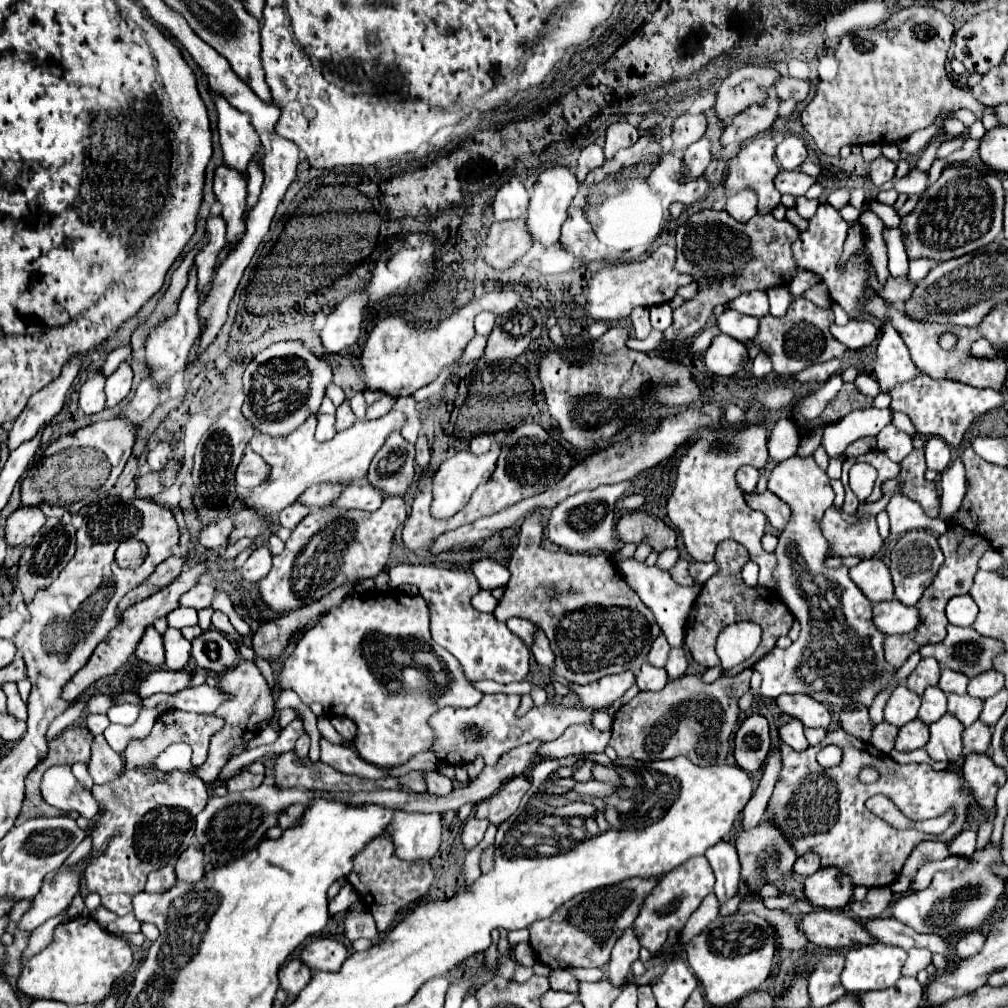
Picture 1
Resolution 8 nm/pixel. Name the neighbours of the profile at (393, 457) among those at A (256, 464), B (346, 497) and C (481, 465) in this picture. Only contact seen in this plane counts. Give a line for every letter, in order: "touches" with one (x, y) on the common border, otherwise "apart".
A: apart
B: touches (374, 486)
C: apart

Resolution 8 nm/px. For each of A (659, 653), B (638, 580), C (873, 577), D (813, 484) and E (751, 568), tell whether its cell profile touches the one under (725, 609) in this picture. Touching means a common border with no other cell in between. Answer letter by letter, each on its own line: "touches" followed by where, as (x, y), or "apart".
A: apart
B: touches (689, 615)
C: apart
D: touches (785, 604)
E: touches (742, 578)

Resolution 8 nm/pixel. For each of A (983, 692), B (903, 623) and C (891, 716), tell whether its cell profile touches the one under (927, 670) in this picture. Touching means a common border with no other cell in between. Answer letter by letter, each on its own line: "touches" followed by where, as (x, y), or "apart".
A: apart
B: apart
C: touches (912, 690)

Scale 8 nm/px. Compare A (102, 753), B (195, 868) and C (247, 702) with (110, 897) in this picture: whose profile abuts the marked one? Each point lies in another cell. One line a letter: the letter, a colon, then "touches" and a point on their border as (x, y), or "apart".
A: touches (112, 780)
B: touches (183, 852)
C: touches (202, 779)

